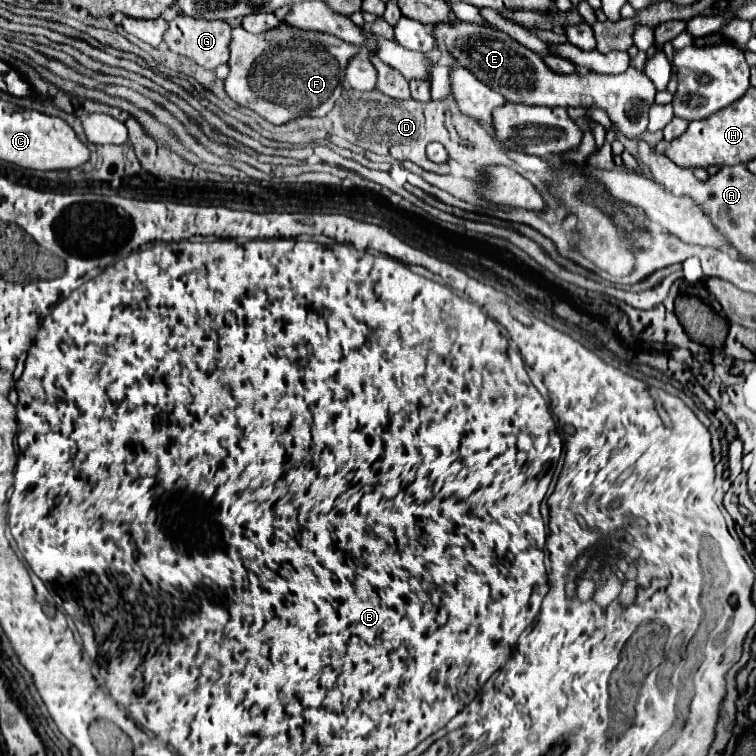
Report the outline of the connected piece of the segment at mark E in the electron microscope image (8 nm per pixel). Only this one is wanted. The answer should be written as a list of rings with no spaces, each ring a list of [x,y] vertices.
[[[468,22],[438,24],[432,30],[446,42],[446,50],[452,52],[458,62],[476,74],[486,86],[500,92],[508,102],[524,102],[530,106],[564,106],[564,108],[602,108],[618,130],[630,138],[638,138],[648,126],[648,110],[654,104],[656,88],[642,70],[630,66],[622,74],[556,74],[544,64],[544,58],[508,34],[476,26]]]

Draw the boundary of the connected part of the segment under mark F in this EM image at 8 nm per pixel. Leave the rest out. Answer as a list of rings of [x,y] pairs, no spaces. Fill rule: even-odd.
[[[286,22],[264,34],[250,34],[238,26],[232,30],[226,92],[272,124],[284,124],[304,114],[326,116],[342,92],[348,58],[356,52],[356,46],[344,44],[336,36],[298,30]]]

